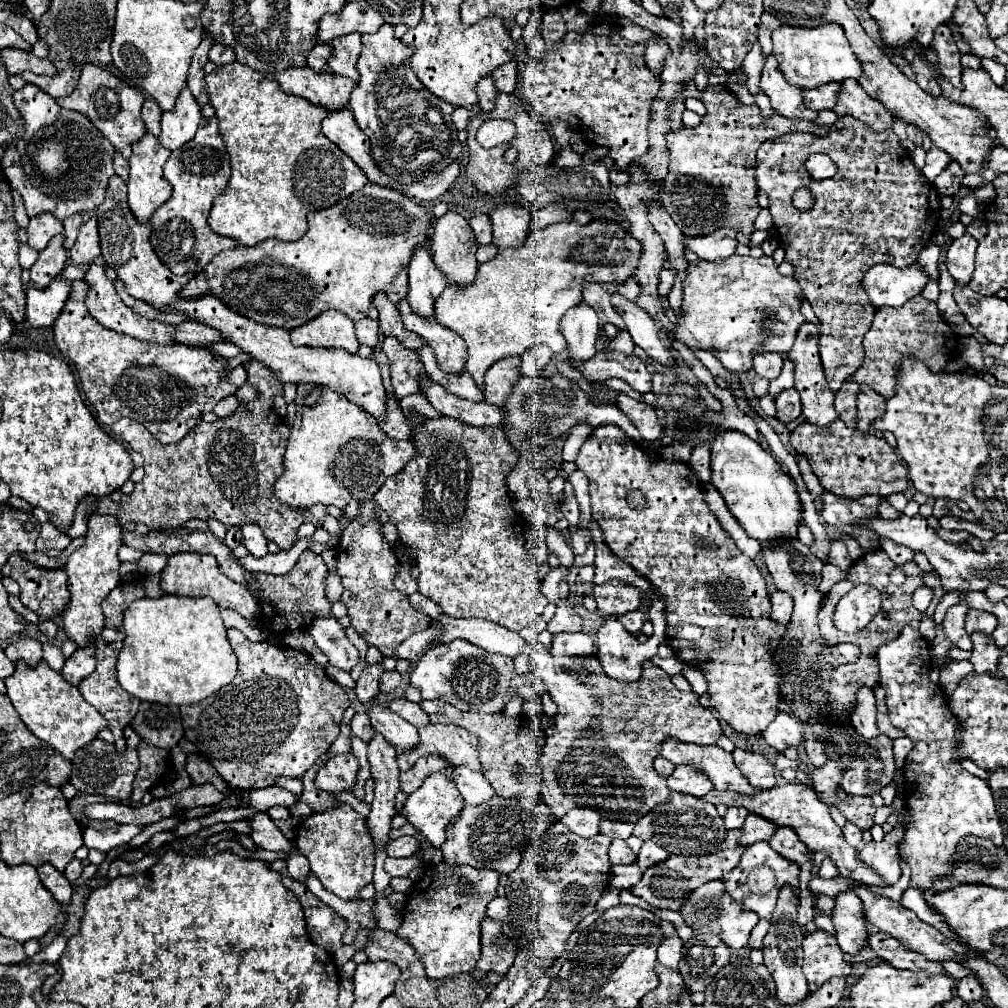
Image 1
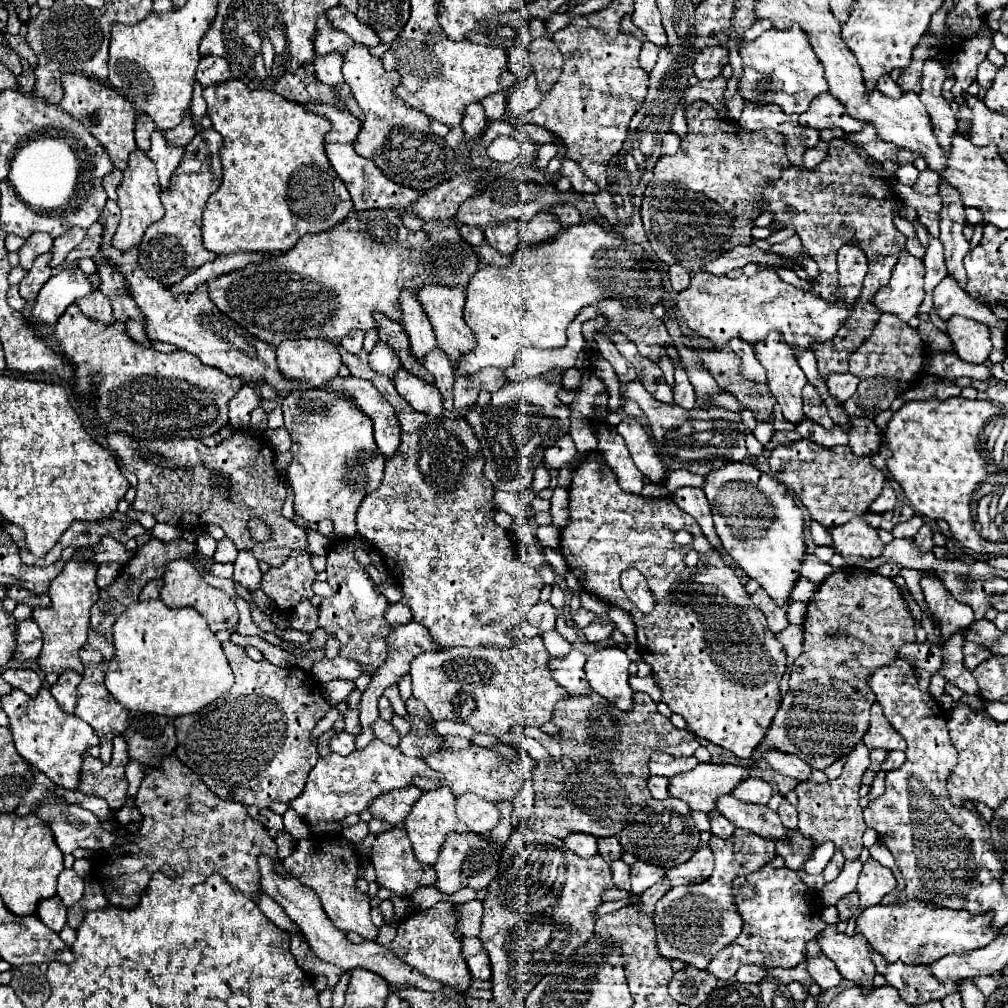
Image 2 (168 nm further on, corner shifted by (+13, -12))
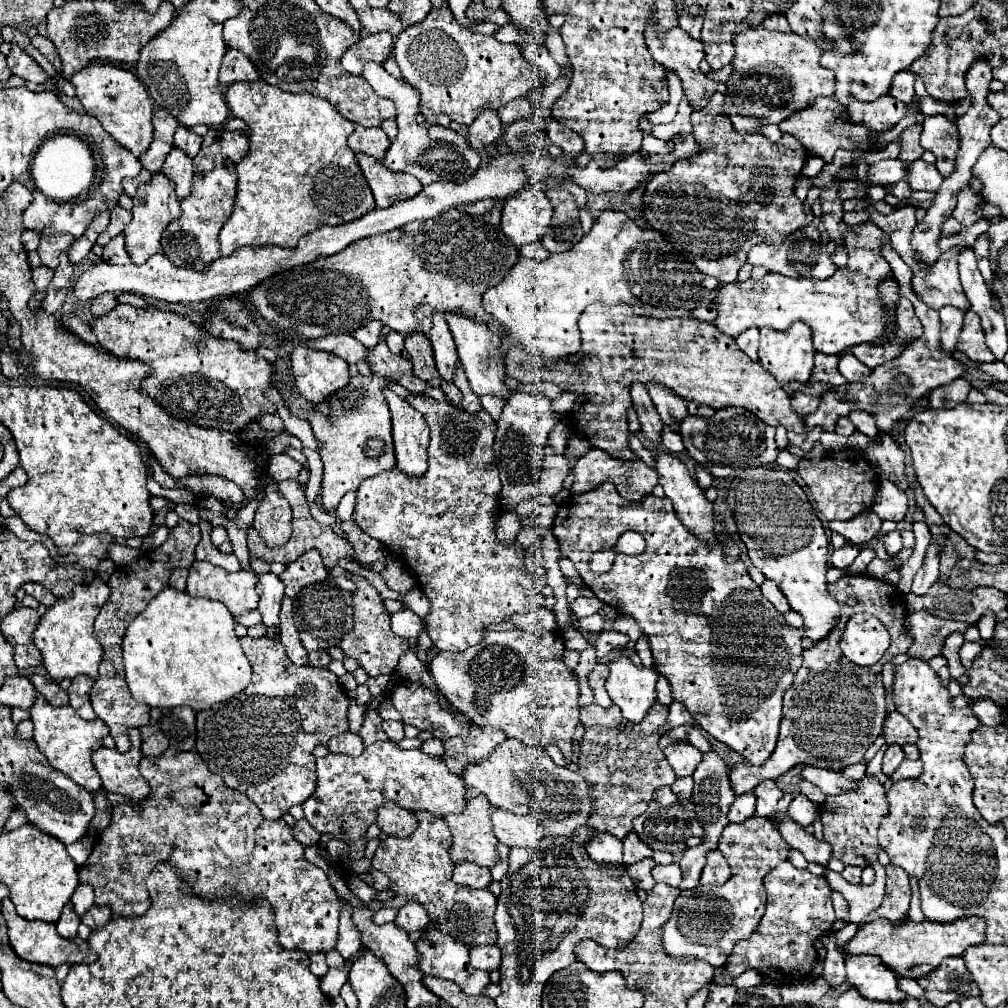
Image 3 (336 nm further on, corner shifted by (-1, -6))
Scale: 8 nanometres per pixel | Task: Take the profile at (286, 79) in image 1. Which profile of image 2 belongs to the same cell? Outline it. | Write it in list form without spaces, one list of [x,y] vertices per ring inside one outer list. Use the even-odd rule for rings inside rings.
[[[305,104],[303,108],[331,120],[333,132],[329,132],[325,136],[327,142],[345,142],[345,144],[355,142],[357,132],[361,130],[361,120],[357,116],[353,116],[351,112],[341,112],[331,104]]]

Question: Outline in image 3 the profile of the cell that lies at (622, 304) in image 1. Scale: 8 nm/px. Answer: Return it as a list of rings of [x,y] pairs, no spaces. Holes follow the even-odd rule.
[[[649,382],[647,390],[651,394],[651,400],[653,400],[663,424],[669,424],[673,430],[677,430],[679,428],[679,418],[687,416],[685,398],[681,398],[671,388],[667,388],[663,384],[657,384],[657,382]]]

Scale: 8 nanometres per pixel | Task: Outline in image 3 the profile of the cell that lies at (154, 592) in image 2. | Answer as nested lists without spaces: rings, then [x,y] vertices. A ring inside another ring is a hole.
[[[175,568],[175,570],[171,572],[169,586],[171,586],[171,588],[177,588],[177,590],[185,590],[185,582],[187,582],[187,570],[185,570],[185,568]]]

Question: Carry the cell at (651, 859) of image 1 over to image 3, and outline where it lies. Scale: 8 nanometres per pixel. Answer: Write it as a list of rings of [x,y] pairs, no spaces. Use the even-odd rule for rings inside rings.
[[[657,864],[651,874],[657,882],[665,882],[669,886],[679,886],[679,882],[681,882],[679,864]]]

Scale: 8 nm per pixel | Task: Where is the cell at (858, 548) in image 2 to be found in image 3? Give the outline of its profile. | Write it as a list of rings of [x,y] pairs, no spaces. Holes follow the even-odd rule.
[[[893,530],[893,532],[885,534],[885,536],[883,536],[883,546],[885,546],[885,550],[887,550],[887,554],[889,554],[889,556],[897,554],[897,552],[899,552],[899,550],[903,548],[903,544],[901,544],[901,534],[899,534],[899,530]]]

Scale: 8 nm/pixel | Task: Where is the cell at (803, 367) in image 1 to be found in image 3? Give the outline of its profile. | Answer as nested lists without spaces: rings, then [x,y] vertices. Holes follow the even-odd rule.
[[[795,322],[785,332],[761,330],[759,362],[763,364],[765,370],[769,370],[779,380],[779,384],[787,392],[791,392],[791,384],[793,382],[805,384],[811,378],[811,372],[813,372],[813,356],[815,356],[815,348],[811,346],[811,330],[807,330],[807,326],[803,326],[803,322]]]

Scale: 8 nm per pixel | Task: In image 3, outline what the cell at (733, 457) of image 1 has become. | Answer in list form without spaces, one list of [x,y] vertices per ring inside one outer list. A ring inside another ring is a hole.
[[[759,466],[753,472],[753,478],[731,480],[727,506],[753,566],[781,588],[789,606],[805,618],[805,636],[817,642],[831,632],[831,626],[835,626],[839,618],[839,604],[827,592],[825,572],[829,568],[829,542],[823,524],[803,488],[787,470]]]

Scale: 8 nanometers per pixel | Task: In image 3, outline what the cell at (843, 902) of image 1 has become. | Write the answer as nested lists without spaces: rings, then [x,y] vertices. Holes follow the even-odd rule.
[[[847,954],[847,982],[855,986],[869,1000],[901,1002],[907,996],[897,988],[897,980],[891,968],[887,968],[879,956],[871,954]]]

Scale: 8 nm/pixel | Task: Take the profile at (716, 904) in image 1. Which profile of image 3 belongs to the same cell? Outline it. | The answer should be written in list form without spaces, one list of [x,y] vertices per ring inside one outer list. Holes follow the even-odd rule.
[[[751,816],[741,824],[729,824],[723,830],[723,836],[719,838],[719,850],[723,852],[723,856],[731,866],[731,878],[723,886],[697,886],[681,892],[673,904],[673,912],[669,920],[661,926],[663,948],[673,958],[701,960],[701,962],[709,962],[711,966],[725,964],[735,942],[741,938],[749,938],[763,916],[767,902],[765,886],[763,886],[765,874],[789,858],[789,846],[779,838],[779,832],[773,828],[773,824],[767,818],[759,818],[759,816]]]

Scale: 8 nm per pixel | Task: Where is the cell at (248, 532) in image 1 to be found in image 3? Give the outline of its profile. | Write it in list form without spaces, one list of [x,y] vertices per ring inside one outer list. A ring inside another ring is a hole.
[[[263,572],[263,574],[259,574],[259,582],[257,582],[255,590],[259,594],[257,610],[261,612],[265,626],[277,626],[279,624],[279,608],[281,608],[283,590],[285,590],[283,582],[273,572]]]

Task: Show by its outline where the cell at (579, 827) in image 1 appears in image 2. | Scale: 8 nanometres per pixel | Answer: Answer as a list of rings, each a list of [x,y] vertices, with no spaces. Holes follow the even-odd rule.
[[[571,834],[565,838],[565,846],[581,858],[589,858],[597,854],[597,838],[589,834]]]

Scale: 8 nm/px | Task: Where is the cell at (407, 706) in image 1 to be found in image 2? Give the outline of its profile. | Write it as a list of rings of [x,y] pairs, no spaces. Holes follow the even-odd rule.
[[[381,718],[375,720],[375,724],[373,724],[373,734],[375,734],[375,738],[379,738],[381,742],[391,744],[391,746],[397,746],[399,740],[401,740],[401,736],[399,736],[397,730],[393,728],[393,724],[389,724],[389,722],[381,720]]]

